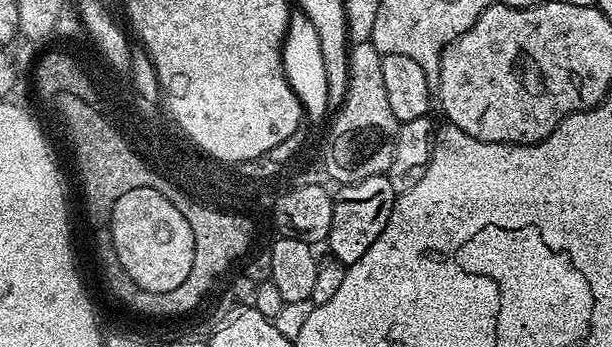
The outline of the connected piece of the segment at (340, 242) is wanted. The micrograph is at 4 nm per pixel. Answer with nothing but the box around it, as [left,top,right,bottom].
[328,174,396,264]

